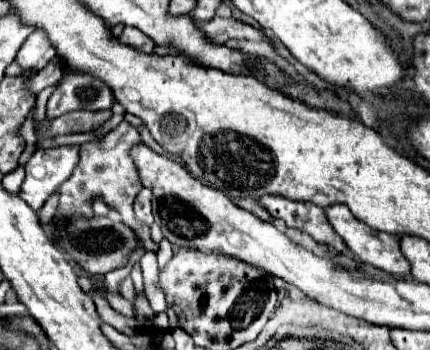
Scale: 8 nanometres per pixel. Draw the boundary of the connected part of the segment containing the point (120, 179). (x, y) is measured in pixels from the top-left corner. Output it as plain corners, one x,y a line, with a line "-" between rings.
120,122
118,128
110,130
106,136
94,140
94,142
86,142
80,146
80,162
78,166
74,168
72,176
58,188
60,190
60,204
58,204
58,214
62,218
68,218
68,216
76,216
76,214
84,214
86,218
94,216
92,214
92,208
90,208
90,202
94,196
102,196
104,202
108,206
114,206
120,216
122,216
122,222
126,226
130,226
132,230
136,230
136,234
142,238
146,250
158,250
158,244
154,244
150,240
150,228
136,222
134,220
134,214
132,214
132,202
134,202
134,196
140,192
142,188
142,182
138,178
138,172
136,172
136,166
128,154
130,146
134,146
134,142
140,142
140,134
134,126
126,124
126,122

